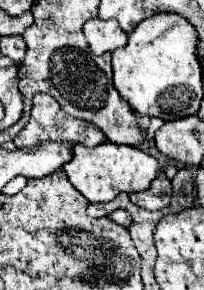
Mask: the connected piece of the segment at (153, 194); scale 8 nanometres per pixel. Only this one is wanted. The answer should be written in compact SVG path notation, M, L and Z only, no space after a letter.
M162 171L162 175L150 185L150 189L130 195L130 201L136 203L136 205L142 207L142 209L156 211L156 209L168 207L168 203L170 203L170 193L172 193L172 185L170 185L170 181L166 179L166 175L164 175L164 171Z

